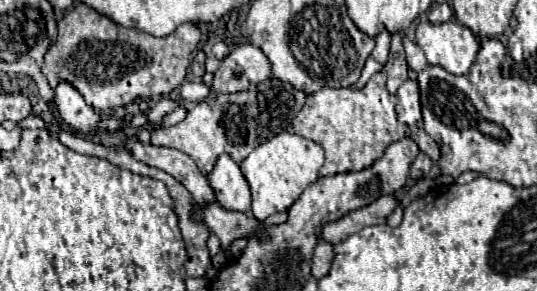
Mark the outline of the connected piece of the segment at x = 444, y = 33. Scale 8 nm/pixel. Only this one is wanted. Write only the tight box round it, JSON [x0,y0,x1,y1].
[416,20,480,76]

